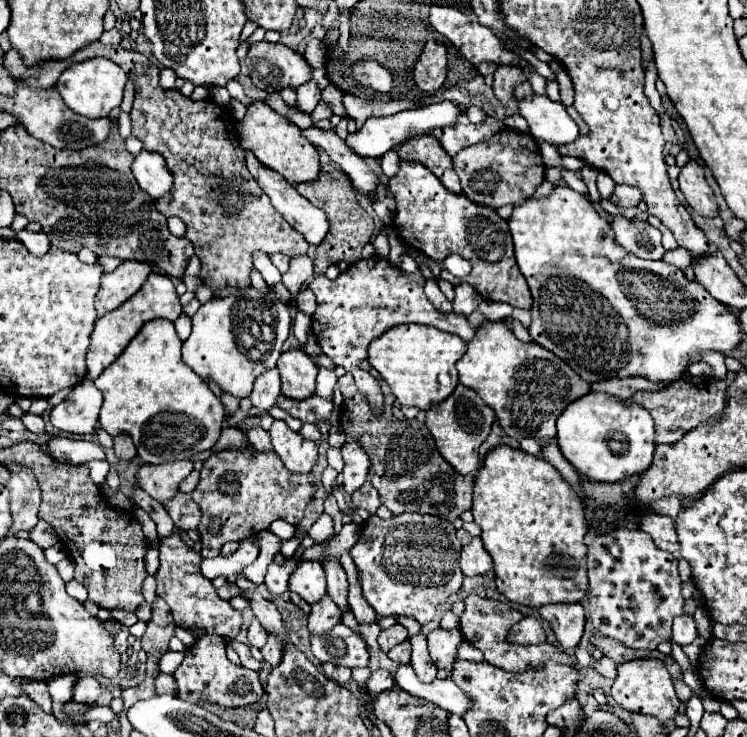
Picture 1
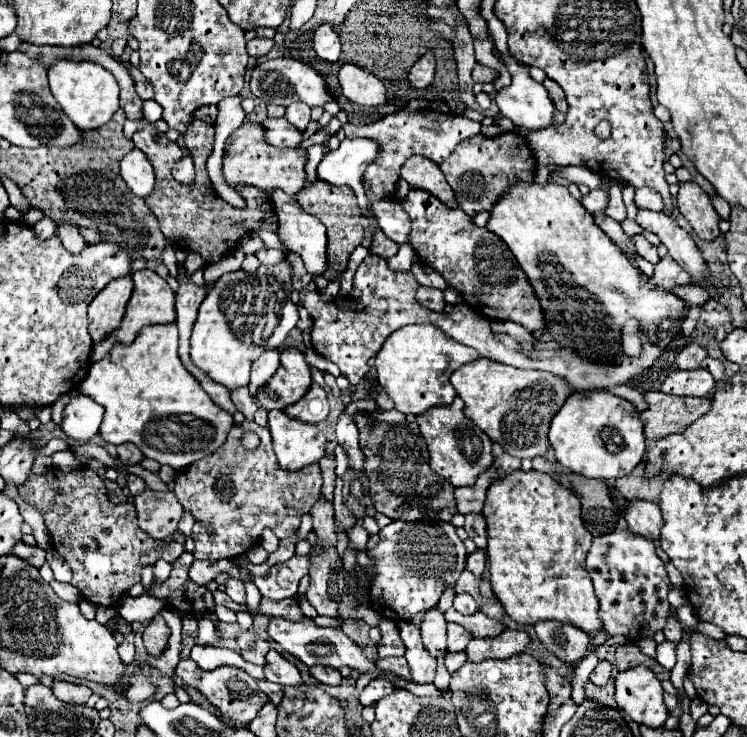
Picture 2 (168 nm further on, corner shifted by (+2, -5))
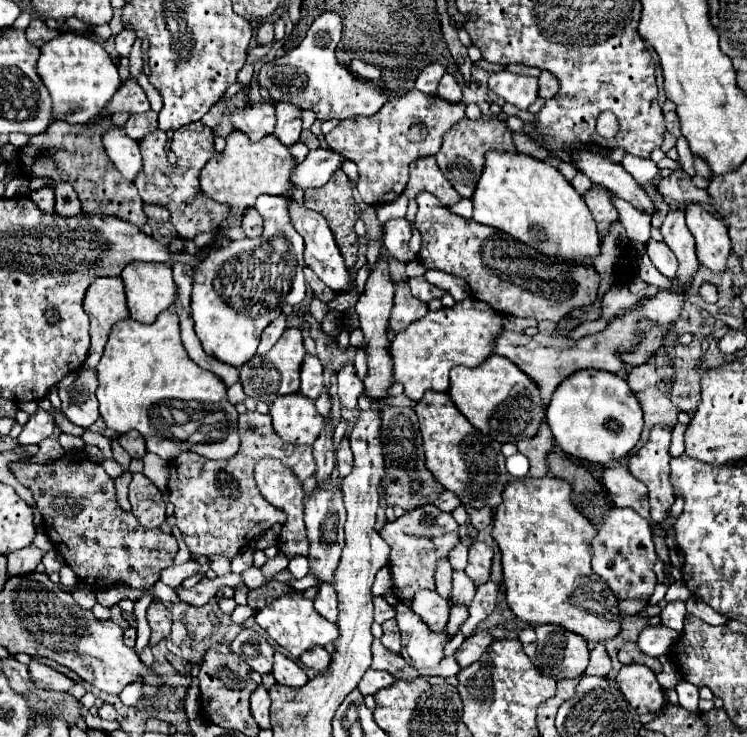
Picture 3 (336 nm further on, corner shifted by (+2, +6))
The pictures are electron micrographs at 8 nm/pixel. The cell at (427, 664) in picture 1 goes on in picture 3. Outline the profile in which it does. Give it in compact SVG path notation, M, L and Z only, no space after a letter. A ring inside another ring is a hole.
M406 604L396 606L396 622L400 626L402 634L402 652L400 656L412 664L414 668L432 668L440 664L442 660L442 650L448 642L448 634L442 632L432 632L420 616L416 616Z

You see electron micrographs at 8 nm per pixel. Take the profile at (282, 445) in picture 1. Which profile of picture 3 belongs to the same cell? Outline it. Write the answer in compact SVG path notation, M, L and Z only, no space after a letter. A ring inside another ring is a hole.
M300 394L278 396L270 406L276 434L290 444L314 444L322 430L322 416L316 412L314 400Z

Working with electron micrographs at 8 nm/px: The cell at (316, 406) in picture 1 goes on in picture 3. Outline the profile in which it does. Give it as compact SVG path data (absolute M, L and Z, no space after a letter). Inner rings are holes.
M306 354L302 360L302 372L300 372L302 384L300 384L300 394L308 396L310 400L316 400L324 388L324 378L322 378L322 362L318 356Z

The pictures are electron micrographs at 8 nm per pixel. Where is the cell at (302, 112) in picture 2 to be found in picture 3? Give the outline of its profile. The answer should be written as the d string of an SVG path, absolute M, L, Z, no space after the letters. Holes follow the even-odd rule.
M278 102L276 104L276 130L274 136L284 144L292 146L298 142L300 130L302 130L302 120L300 120L300 108L288 102Z

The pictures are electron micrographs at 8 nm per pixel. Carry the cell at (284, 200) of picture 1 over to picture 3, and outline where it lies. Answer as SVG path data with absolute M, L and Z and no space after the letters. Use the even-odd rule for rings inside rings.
M290 202L290 218L294 222L294 228L296 232L304 238L306 242L306 250L304 250L304 260L306 260L306 266L310 266L314 270L314 274L326 284L330 286L334 292L350 292L352 290L352 278L348 274L348 268L342 260L342 254L334 242L334 234L332 230L328 228L326 220L322 214L318 212L312 212L308 210L304 204L298 204L298 202Z

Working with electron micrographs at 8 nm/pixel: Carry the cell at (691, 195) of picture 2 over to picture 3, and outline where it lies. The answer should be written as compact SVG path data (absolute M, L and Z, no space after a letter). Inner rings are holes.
M690 204L686 208L686 224L696 238L698 262L714 274L722 274L730 256L730 238L726 224L698 204Z

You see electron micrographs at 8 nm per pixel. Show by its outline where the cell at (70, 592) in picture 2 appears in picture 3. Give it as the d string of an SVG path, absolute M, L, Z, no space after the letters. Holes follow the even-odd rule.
M51 549L43 555L41 560L43 565L45 566L45 572L50 574L53 571L58 572L60 568L64 565L64 561L58 555L55 549Z

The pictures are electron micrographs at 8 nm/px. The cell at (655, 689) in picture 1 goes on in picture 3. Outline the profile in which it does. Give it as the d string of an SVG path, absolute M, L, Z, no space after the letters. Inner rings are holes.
M622 666L616 676L616 684L638 714L656 714L664 704L662 686L658 684L656 674L646 666Z

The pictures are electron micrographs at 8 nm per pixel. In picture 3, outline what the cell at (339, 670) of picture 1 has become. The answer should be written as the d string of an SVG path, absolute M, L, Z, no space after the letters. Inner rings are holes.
M316 646L308 652L304 652L304 656L300 656L300 662L306 666L306 668L312 668L312 670L318 670L318 672L324 672L330 664L330 654L322 648L322 646Z

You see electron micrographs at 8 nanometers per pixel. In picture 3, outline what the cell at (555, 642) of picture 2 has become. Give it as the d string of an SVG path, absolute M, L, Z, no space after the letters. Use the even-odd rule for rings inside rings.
M554 624L536 626L538 648L534 668L548 678L578 678L588 666L588 642Z

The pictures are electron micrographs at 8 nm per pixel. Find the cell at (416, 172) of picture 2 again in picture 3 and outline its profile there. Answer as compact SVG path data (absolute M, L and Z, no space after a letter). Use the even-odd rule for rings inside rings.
M434 156L418 158L410 164L410 180L406 184L404 194L408 198L414 198L418 192L434 194L440 200L440 204L444 204L444 206L452 206L452 204L460 202L460 194L442 176Z

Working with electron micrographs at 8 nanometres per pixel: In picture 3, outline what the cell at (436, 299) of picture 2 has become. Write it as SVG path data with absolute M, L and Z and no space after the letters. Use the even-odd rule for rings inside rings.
M424 276L410 278L408 284L410 284L410 290L412 290L412 296L418 298L418 300L422 300L422 302L430 302L434 298L442 298L444 296L444 292L440 288L432 286Z

